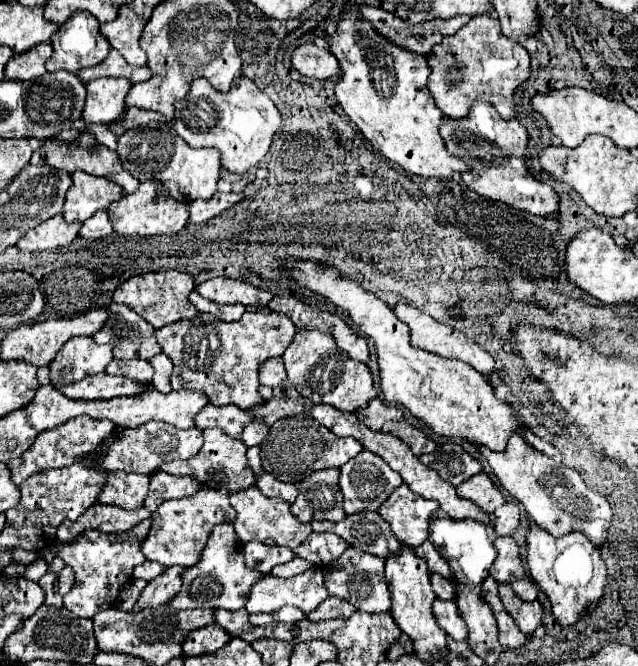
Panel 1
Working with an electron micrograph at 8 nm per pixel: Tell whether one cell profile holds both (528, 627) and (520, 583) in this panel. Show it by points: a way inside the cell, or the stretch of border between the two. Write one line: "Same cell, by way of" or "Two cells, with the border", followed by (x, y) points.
Two cells, with the border (499, 583), (510, 586), (526, 602), (533, 602), (538, 599)

